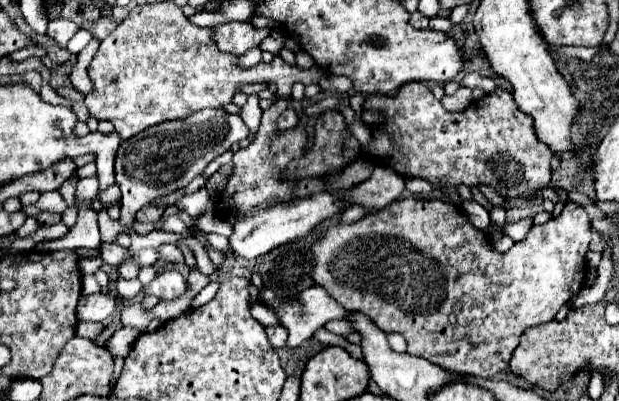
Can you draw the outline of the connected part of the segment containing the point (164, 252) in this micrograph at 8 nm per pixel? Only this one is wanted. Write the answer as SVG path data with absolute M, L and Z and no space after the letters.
M174 244L158 246L158 260L172 262L172 264L184 264L184 256L182 256L182 252Z

